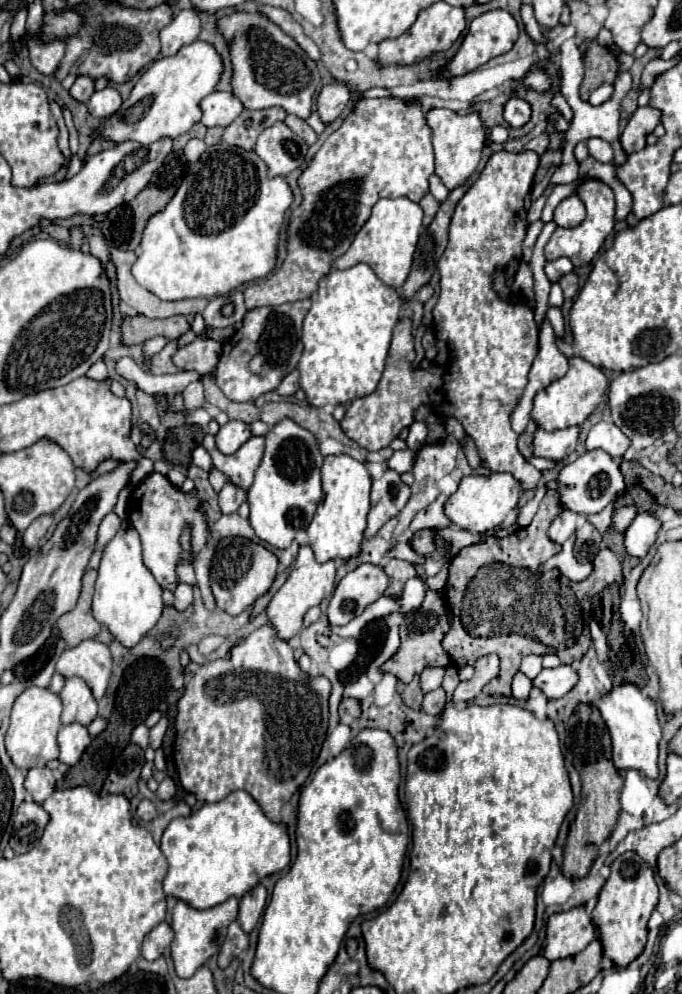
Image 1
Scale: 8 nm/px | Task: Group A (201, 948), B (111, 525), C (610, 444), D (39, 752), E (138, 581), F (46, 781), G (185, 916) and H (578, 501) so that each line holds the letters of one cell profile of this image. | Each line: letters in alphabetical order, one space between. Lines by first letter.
A G
B
C
D
E
F
H

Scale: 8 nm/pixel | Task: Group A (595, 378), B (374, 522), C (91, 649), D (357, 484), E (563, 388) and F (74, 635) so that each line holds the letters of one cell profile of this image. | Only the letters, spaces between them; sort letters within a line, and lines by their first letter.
A E
B
C
D
F

